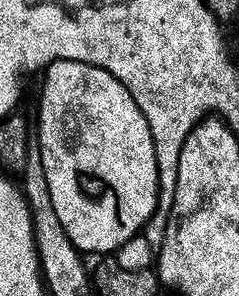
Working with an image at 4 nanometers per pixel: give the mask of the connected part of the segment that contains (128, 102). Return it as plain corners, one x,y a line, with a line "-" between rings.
59,58
58,61
51,62
43,71
43,74
44,87
40,90
40,142
38,138
38,151
42,156
42,166
45,169
46,182
49,185
54,211
58,214
58,220
61,221
66,236
73,242
77,250
88,256
89,254
100,254
96,256
111,255
119,246
126,244
126,240
137,237
147,227
148,221
151,220
152,213
158,205
160,170
156,166
156,145
152,142
150,124
146,120
146,116
139,110
134,98
130,96
127,88
114,75
103,70
101,66
91,66
78,60

